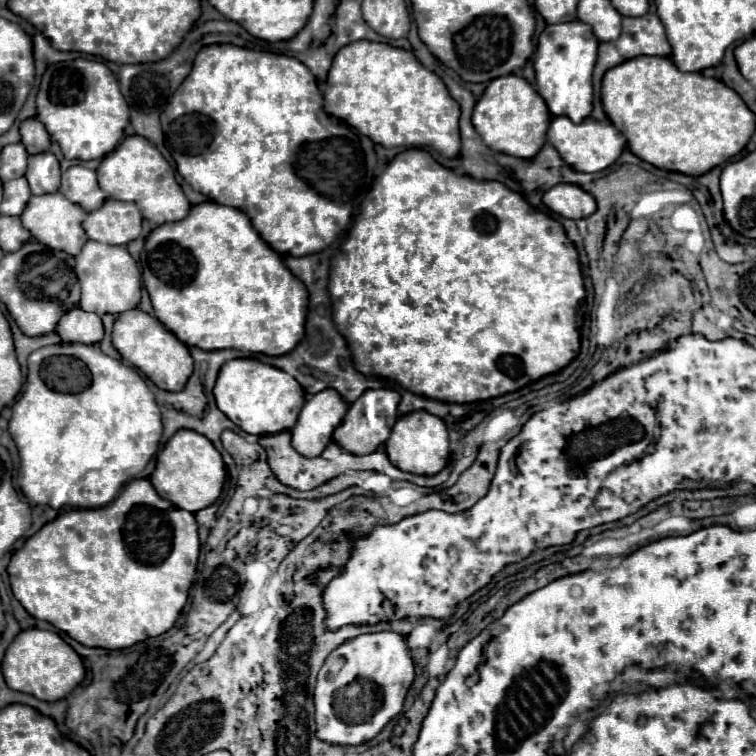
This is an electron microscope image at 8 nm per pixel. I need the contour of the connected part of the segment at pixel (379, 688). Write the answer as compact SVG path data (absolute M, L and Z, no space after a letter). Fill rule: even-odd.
M393 632L363 634L333 650L315 684L317 738L339 746L357 746L373 740L383 726L403 710L405 694L415 678L405 636Z

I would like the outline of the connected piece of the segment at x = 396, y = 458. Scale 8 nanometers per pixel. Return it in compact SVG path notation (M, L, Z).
M415 410L399 418L399 422L393 426L389 440L385 442L387 456L391 464L399 466L405 472L417 474L417 476L433 476L441 472L447 466L449 460L449 434L447 426L441 418L425 412Z

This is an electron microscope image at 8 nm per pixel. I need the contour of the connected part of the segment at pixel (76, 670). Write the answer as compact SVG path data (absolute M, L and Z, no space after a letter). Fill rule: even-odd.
M29 628L17 634L17 638L9 644L5 658L1 662L1 672L9 688L33 694L39 700L55 702L65 698L85 676L81 656L57 634L51 630Z

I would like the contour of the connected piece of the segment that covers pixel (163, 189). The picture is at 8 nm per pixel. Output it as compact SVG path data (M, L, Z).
M127 136L111 154L101 160L97 168L99 186L111 198L123 202L135 202L145 220L153 224L179 222L189 214L189 200L185 198L181 186L175 180L175 172L169 162L161 156L161 152L143 136Z

